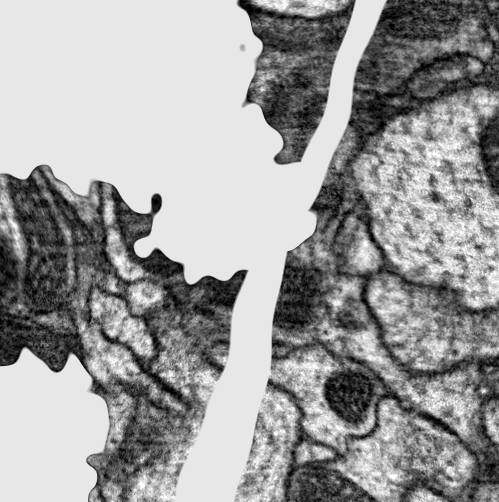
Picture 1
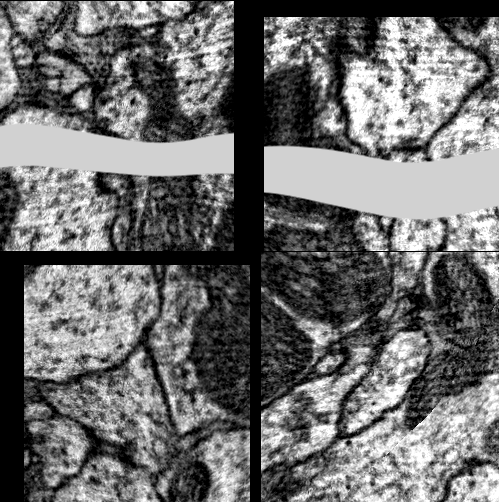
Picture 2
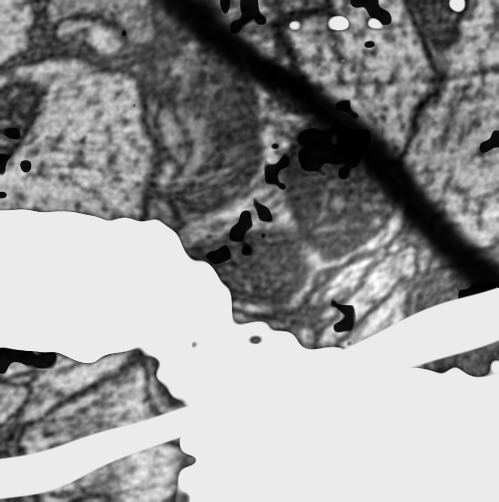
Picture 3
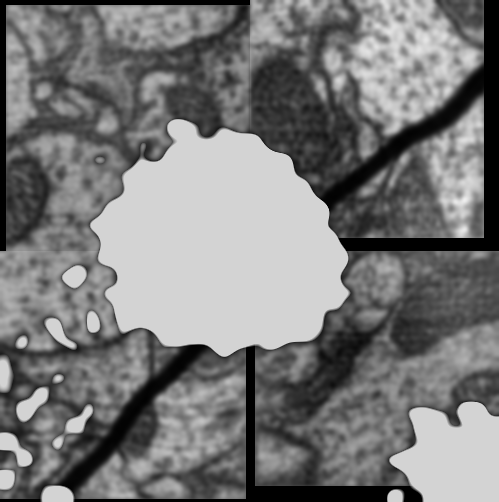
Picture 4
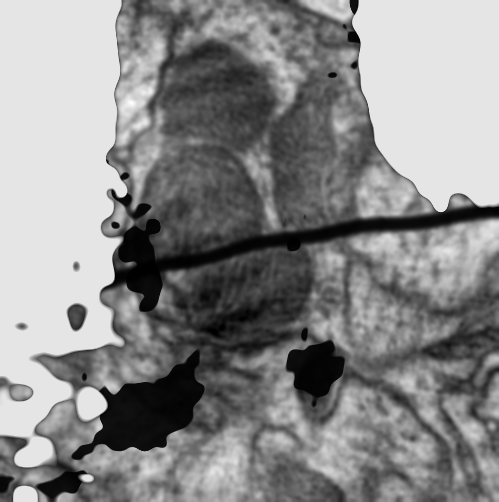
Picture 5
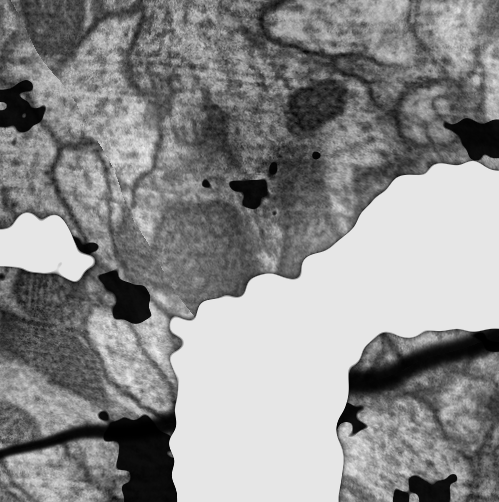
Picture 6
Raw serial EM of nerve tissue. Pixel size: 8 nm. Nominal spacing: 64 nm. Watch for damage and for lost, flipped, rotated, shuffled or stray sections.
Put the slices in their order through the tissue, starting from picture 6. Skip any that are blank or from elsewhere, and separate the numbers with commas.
6, 2, 4, 5, 3, 1

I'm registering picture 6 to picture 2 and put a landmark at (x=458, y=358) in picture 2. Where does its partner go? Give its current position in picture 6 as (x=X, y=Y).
(x=54, y=331)

